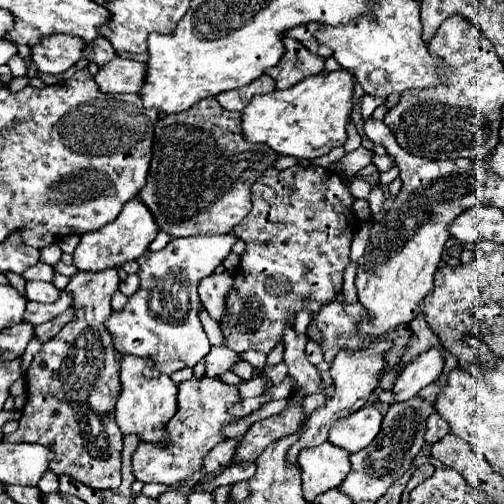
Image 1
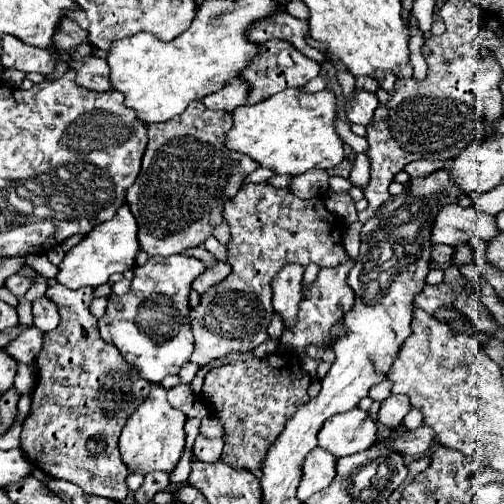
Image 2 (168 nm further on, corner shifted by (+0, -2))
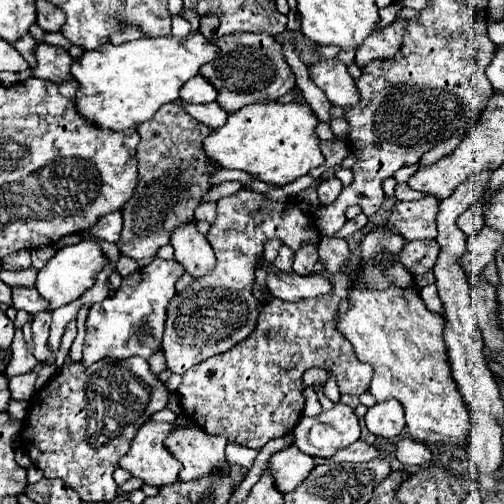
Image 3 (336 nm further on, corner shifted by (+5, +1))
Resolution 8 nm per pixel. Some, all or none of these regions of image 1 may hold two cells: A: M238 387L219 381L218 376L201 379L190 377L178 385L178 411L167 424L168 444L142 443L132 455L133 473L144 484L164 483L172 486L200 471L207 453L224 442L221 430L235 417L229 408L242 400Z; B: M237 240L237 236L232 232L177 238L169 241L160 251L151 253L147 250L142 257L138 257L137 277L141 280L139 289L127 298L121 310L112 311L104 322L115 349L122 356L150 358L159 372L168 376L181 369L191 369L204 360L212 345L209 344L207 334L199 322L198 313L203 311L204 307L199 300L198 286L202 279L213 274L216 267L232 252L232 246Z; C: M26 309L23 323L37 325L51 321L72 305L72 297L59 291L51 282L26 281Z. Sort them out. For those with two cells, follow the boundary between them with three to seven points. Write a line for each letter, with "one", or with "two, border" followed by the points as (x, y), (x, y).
A: one
B: one
C: two, border (61, 291), (58, 298), (54, 301), (47, 303), (34, 300), (28, 301)

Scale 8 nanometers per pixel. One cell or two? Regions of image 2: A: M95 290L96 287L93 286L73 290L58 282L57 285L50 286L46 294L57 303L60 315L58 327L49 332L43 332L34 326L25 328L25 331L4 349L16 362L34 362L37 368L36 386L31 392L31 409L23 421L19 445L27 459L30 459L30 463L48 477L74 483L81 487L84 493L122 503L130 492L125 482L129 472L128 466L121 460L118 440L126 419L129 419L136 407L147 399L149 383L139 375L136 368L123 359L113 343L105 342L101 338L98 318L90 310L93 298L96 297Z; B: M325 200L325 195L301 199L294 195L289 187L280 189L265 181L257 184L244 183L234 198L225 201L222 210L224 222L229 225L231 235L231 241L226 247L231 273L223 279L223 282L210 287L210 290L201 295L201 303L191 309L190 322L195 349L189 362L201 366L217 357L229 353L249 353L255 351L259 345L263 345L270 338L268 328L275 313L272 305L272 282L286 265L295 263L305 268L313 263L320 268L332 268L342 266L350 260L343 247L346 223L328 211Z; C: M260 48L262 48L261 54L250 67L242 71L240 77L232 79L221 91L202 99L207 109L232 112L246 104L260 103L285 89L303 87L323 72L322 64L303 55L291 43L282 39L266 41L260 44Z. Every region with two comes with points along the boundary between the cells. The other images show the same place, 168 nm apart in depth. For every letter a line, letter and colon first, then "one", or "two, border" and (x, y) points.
A: two, border (45, 332), (42, 336), (42, 346), (34, 361)
B: one
C: two, border (240, 77), (244, 78), (250, 85), (247, 98), (248, 103)

